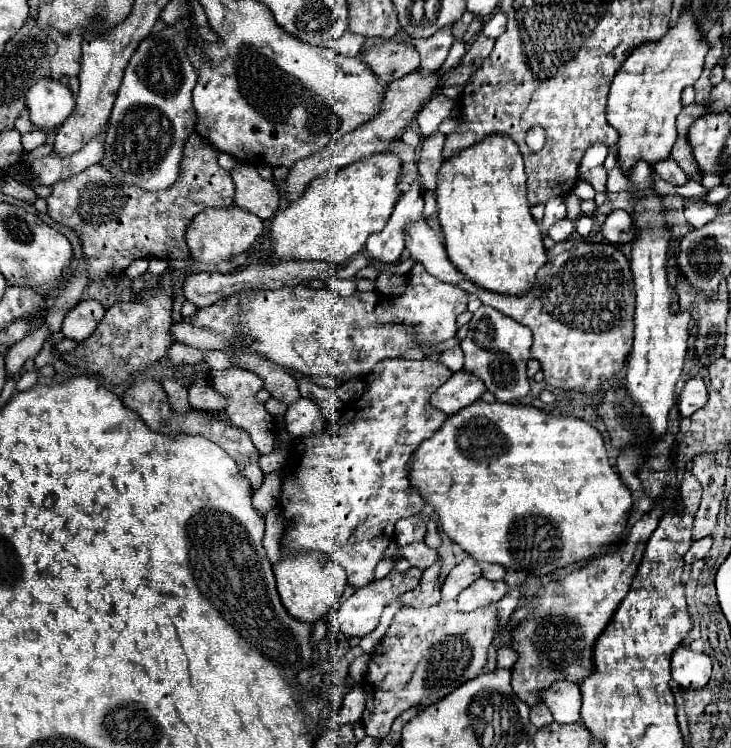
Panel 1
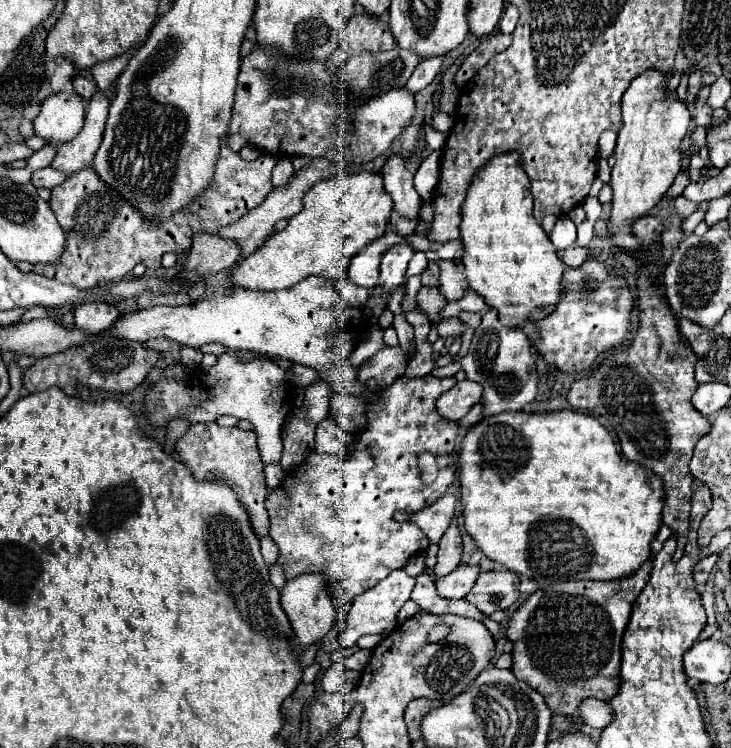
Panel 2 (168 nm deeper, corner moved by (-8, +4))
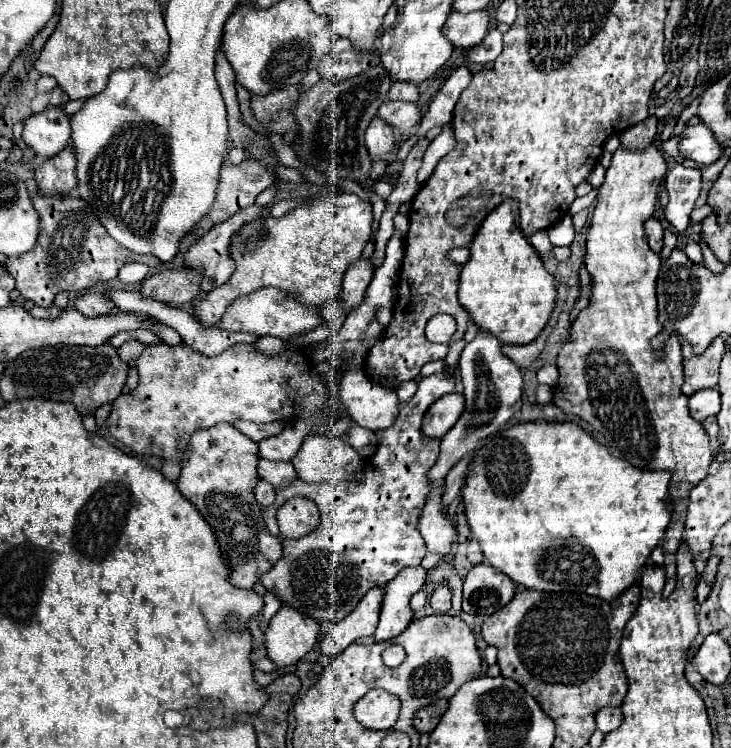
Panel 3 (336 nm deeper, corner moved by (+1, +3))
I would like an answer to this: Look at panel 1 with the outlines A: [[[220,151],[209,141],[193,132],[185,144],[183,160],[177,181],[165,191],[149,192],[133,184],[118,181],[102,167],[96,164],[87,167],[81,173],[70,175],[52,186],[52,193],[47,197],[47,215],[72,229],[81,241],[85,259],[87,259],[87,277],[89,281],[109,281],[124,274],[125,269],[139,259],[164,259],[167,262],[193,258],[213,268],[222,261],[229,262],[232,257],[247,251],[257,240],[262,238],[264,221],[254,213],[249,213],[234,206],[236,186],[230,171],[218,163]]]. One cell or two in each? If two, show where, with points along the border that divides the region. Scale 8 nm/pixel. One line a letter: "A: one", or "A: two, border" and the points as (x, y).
A: two, border (234, 206), (209, 207), (199, 212), (190, 221), (184, 232), (184, 239), (190, 256)

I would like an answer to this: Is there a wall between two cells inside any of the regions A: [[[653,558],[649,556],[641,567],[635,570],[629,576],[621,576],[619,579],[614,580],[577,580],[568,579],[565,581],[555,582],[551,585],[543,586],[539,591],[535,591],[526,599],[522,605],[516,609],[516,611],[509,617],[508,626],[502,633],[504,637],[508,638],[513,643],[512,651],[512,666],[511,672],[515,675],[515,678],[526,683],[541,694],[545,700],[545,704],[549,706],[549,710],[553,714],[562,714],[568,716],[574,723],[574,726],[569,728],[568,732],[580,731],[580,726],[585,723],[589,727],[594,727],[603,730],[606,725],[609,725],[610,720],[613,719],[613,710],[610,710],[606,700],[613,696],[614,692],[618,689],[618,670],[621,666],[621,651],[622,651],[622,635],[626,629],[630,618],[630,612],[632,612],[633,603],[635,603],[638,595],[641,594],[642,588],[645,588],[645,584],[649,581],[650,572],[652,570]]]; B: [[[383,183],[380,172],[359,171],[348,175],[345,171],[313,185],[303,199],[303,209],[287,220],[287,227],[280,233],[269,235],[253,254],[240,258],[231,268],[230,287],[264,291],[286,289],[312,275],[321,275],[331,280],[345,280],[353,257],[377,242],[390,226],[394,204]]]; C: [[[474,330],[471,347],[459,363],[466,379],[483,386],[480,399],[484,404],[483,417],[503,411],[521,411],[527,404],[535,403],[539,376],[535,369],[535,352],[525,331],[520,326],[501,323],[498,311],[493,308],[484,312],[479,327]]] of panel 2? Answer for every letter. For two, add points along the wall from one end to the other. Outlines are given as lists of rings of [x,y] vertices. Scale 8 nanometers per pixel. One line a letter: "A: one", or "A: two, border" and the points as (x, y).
A: two, border (605, 701), (596, 697), (583, 698), (577, 704), (577, 714), (582, 723)
B: one
C: one

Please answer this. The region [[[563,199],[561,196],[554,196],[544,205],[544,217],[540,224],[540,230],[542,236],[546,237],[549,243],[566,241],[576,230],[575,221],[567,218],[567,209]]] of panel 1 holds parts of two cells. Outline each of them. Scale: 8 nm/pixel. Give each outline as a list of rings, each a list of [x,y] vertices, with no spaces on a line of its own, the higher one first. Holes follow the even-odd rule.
[[[554,196],[544,205],[544,217],[540,224],[540,230],[543,237],[547,237],[549,228],[560,219],[567,218],[567,209],[565,208],[564,198]]]
[[[569,218],[560,219],[560,221],[557,221],[557,223],[549,228],[546,237],[547,241],[549,241],[549,243],[560,243],[566,241],[571,237],[571,233],[576,230],[575,224],[575,221],[572,221]]]

